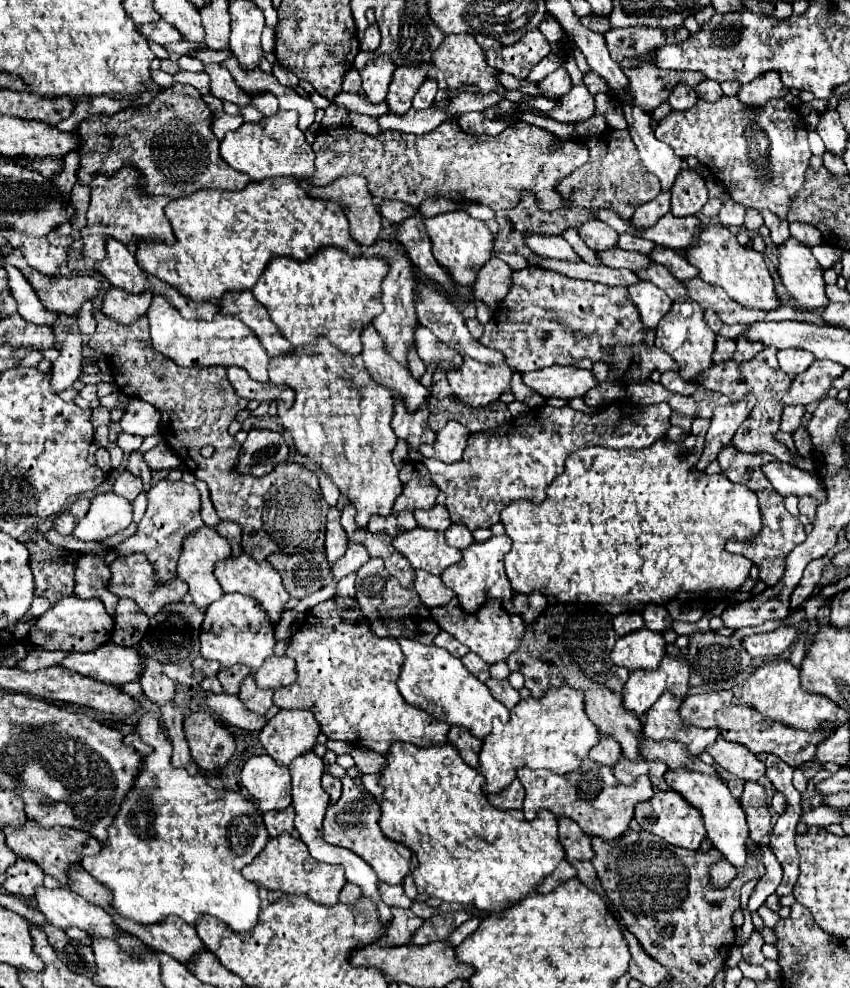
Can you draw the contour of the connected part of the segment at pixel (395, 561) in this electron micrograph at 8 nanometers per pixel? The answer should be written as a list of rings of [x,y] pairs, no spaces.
[[[393,552],[393,554],[385,560],[385,568],[389,570],[391,576],[395,576],[395,578],[399,580],[399,584],[401,584],[403,588],[413,586],[415,570],[411,568],[409,560],[405,560],[405,556],[401,556],[399,552]]]

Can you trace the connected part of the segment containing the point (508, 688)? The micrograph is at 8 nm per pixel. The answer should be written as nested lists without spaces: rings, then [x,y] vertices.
[[[489,678],[487,680],[487,686],[491,690],[491,696],[495,696],[501,704],[505,704],[509,710],[521,700],[519,692],[507,682],[507,680],[495,680],[495,678]]]

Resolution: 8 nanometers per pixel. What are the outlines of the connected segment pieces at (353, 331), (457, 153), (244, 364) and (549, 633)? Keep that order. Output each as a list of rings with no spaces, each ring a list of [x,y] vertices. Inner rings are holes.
[[[325,248],[325,252],[317,252],[313,260],[303,262],[289,260],[289,256],[277,256],[277,260],[271,260],[269,268],[265,268],[261,280],[257,280],[251,292],[257,302],[267,308],[271,320],[281,328],[283,336],[293,346],[303,346],[315,342],[317,338],[327,338],[345,354],[355,356],[361,354],[361,330],[383,312],[381,282],[387,272],[389,264],[379,256],[345,256],[345,252],[337,252],[337,248]]]
[[[447,120],[447,122],[443,122],[439,128],[435,128],[433,132],[419,134],[419,136],[417,136],[417,134],[403,134],[403,132],[395,132],[395,130],[381,130],[377,136],[369,136],[369,134],[359,132],[359,130],[355,130],[355,128],[337,126],[337,128],[321,130],[321,132],[317,134],[317,140],[313,142],[313,152],[317,154],[317,158],[315,158],[315,174],[311,176],[311,184],[313,184],[313,186],[323,186],[323,184],[331,184],[333,180],[337,180],[337,178],[341,178],[341,176],[347,176],[347,174],[361,174],[361,176],[365,176],[365,178],[367,178],[369,192],[371,192],[371,196],[375,196],[375,198],[401,200],[401,202],[405,202],[405,204],[409,204],[409,206],[413,206],[413,208],[419,208],[419,206],[421,206],[421,202],[423,202],[425,198],[445,196],[445,198],[450,198],[454,201],[458,199],[458,203],[463,202],[464,200],[466,200],[466,202],[477,202],[477,204],[489,206],[489,208],[491,208],[491,210],[495,210],[495,212],[497,212],[497,210],[515,208],[515,206],[521,202],[521,194],[523,194],[523,192],[533,192],[533,194],[535,194],[535,198],[537,198],[539,208],[541,208],[541,210],[545,210],[545,212],[553,212],[553,210],[569,208],[569,204],[567,204],[567,202],[559,196],[559,192],[555,190],[557,182],[559,182],[559,180],[563,180],[565,176],[569,176],[571,172],[575,172],[579,166],[583,166],[583,164],[587,162],[587,154],[589,154],[587,146],[577,144],[577,142],[571,142],[571,140],[563,140],[563,142],[561,142],[561,150],[551,152],[551,150],[549,150],[549,148],[551,148],[551,144],[557,144],[557,142],[559,142],[559,140],[557,140],[557,138],[553,138],[553,134],[551,134],[551,132],[547,132],[547,130],[539,128],[539,126],[527,124],[527,122],[517,122],[517,124],[509,126],[505,132],[501,132],[499,136],[487,136],[487,134],[477,136],[477,134],[467,134],[467,132],[463,132],[463,130],[457,126],[457,122],[455,122],[455,120]]]
[[[153,296],[151,306],[147,310],[149,326],[151,326],[151,338],[153,348],[173,360],[177,366],[239,366],[249,372],[249,376],[257,382],[267,382],[267,368],[269,368],[269,356],[257,336],[243,324],[227,326],[227,318],[223,314],[217,314],[211,322],[207,320],[187,320],[183,318],[177,308],[173,308],[163,296]]]
[[[561,602],[561,612],[573,614],[545,614],[537,618],[537,624],[527,624],[527,632],[521,638],[517,652],[507,660],[509,670],[525,676],[525,686],[533,698],[541,698],[549,686],[569,686],[585,692],[585,712],[603,736],[613,736],[629,760],[641,758],[639,734],[641,722],[633,712],[623,708],[623,686],[629,678],[627,668],[619,668],[609,660],[615,644],[613,616],[595,602]],[[597,612],[605,614],[597,614]]]

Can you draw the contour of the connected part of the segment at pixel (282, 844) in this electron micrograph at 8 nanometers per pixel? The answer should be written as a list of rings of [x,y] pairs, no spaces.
[[[279,834],[275,838],[269,838],[263,852],[259,852],[255,856],[255,860],[251,864],[247,864],[241,872],[247,880],[261,884],[267,890],[281,890],[283,894],[305,894],[323,906],[337,904],[339,892],[341,892],[343,884],[347,882],[343,868],[313,860],[309,856],[307,846],[291,834]]]

